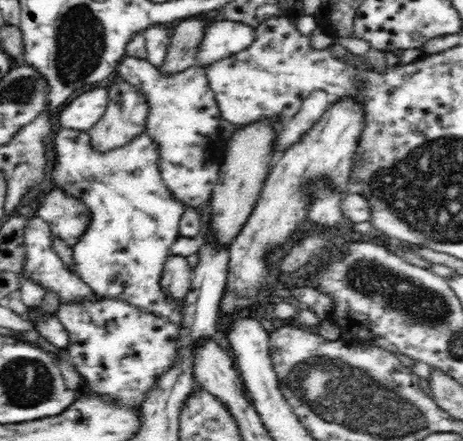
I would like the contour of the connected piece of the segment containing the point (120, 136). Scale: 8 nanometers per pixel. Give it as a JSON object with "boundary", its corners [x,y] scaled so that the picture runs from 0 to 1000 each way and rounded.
{"boundary":[[[268,181],[246,188],[231,197],[233,204],[233,238],[220,265],[188,297],[199,317],[199,331],[214,345],[231,345],[253,333],[263,333],[285,313],[292,313],[300,302],[315,297],[317,256],[322,249],[315,222],[276,186]]]}

